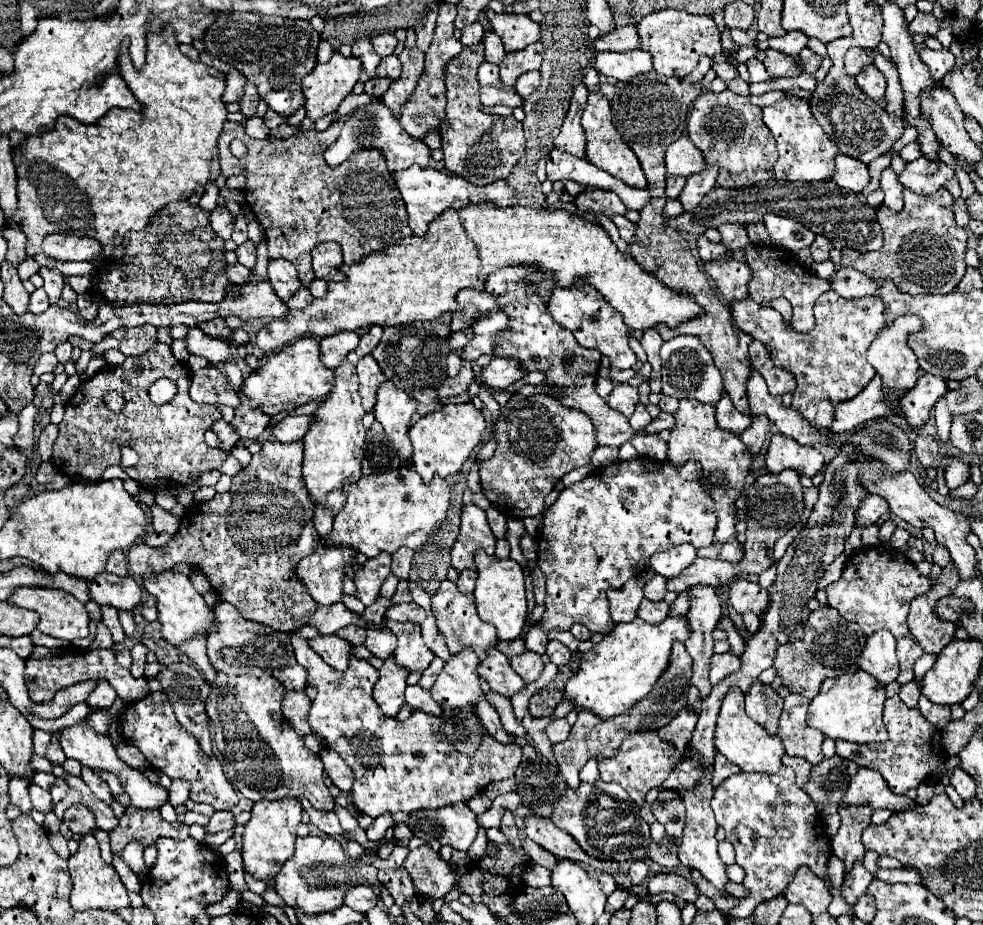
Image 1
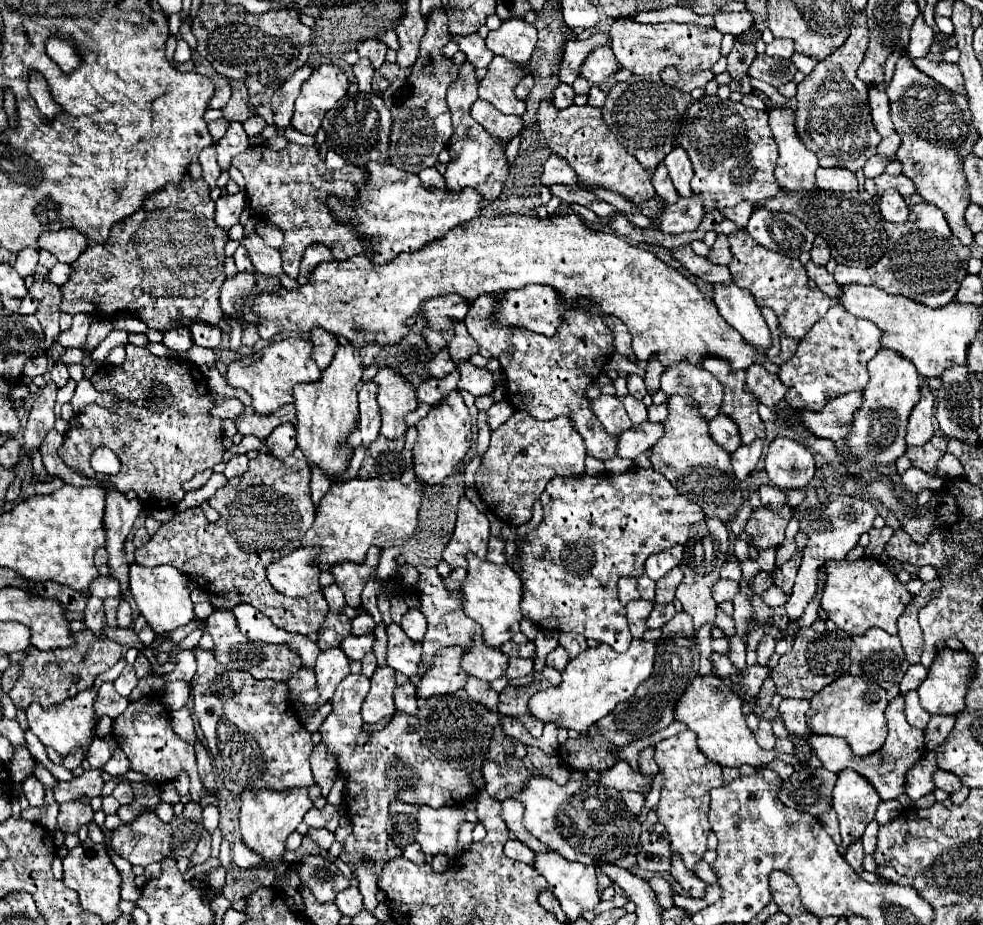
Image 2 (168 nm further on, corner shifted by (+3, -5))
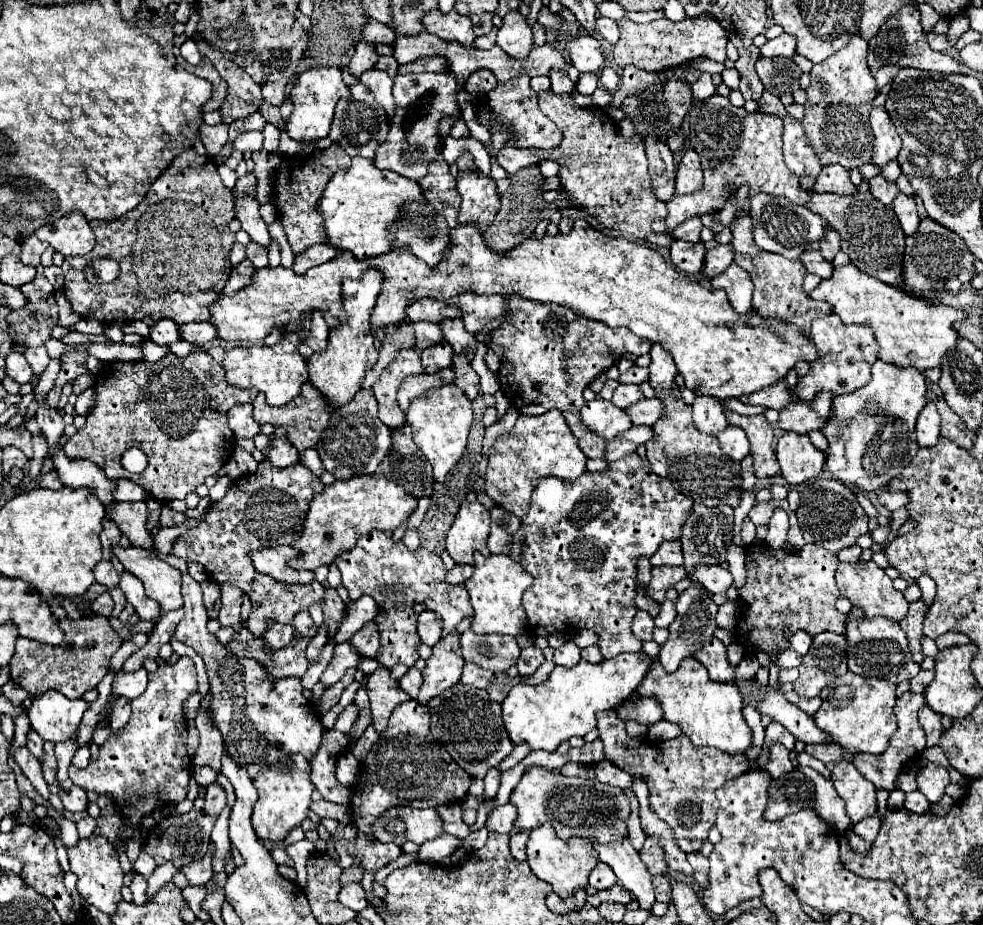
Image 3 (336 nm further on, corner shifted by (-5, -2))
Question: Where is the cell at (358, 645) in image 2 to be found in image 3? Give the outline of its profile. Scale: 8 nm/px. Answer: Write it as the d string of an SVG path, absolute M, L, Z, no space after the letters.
M341 642L335 646L335 652L333 652L333 658L327 666L327 670L323 672L321 676L321 682L325 682L327 686L331 686L333 682L339 682L341 676L345 674L347 668L357 668L359 662L363 658L359 656L359 652L351 646L351 642Z

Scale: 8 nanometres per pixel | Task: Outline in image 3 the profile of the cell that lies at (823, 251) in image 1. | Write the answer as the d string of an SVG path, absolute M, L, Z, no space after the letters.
M829 230L829 232L825 232L825 236L821 238L821 254L823 254L823 258L827 260L827 262L831 262L833 260L833 256L839 252L839 234L835 232L835 230Z

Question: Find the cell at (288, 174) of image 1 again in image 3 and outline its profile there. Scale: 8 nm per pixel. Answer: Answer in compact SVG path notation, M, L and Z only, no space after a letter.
M331 144L319 156L311 156L311 158L281 156L281 164L277 168L277 180L273 186L273 206L277 210L277 216L281 218L287 240L295 254L303 254L311 244L327 240L323 216L317 210L317 202L331 176L337 170L347 170L349 166L351 166L351 158L343 154L343 150L339 150L339 146L335 144Z

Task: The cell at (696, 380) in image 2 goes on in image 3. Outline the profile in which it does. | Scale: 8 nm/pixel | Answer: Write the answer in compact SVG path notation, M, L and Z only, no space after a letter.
M695 394L693 400L693 422L699 430L707 434L717 434L727 426L723 406L717 398L711 398L707 394Z

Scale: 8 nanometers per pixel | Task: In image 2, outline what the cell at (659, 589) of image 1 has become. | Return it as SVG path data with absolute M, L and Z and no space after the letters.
M635 599L627 605L627 619L629 619L629 629L631 629L631 637L633 639L641 639L645 633L645 621L649 617L653 609L653 603L643 601L643 599Z

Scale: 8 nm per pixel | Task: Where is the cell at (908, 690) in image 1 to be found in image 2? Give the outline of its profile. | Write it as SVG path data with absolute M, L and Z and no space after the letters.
M917 691L905 693L905 713L907 713L907 721L909 721L913 727L919 727L919 729L925 729L927 723L929 723L929 717L931 717L931 715L919 705Z

